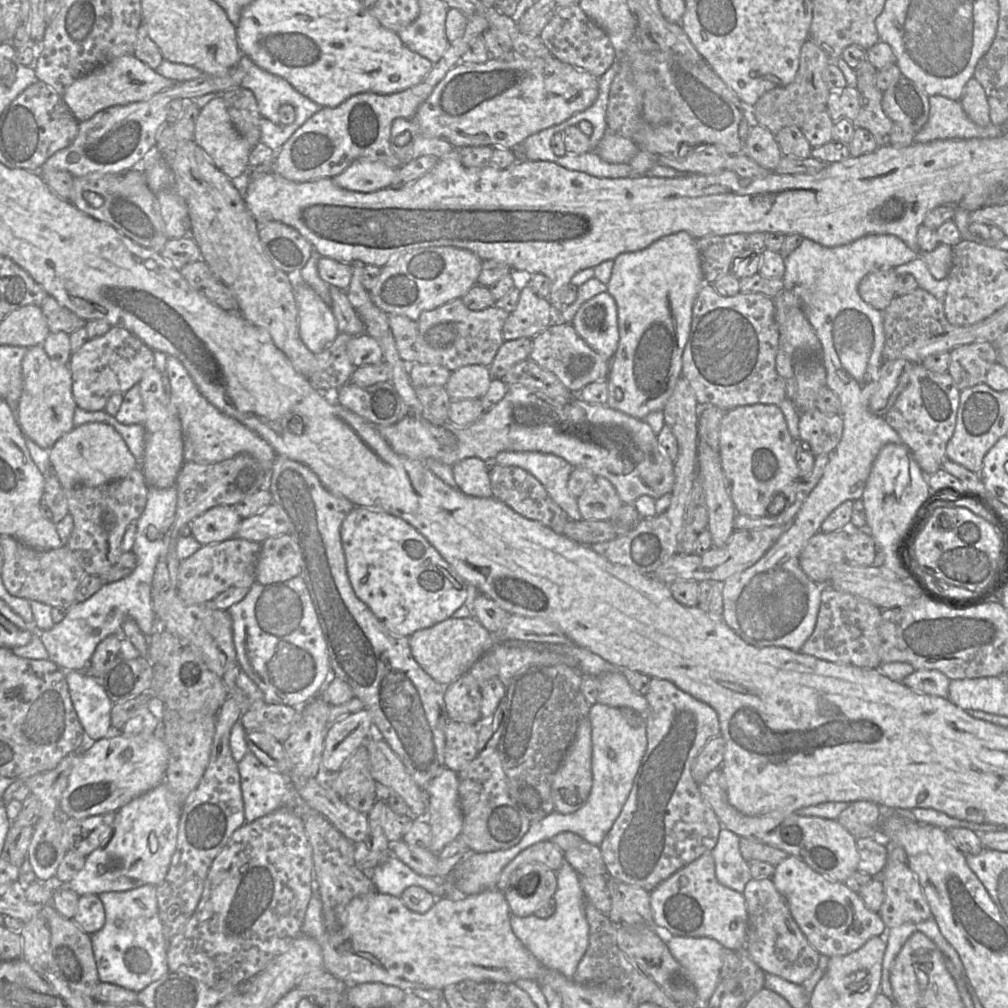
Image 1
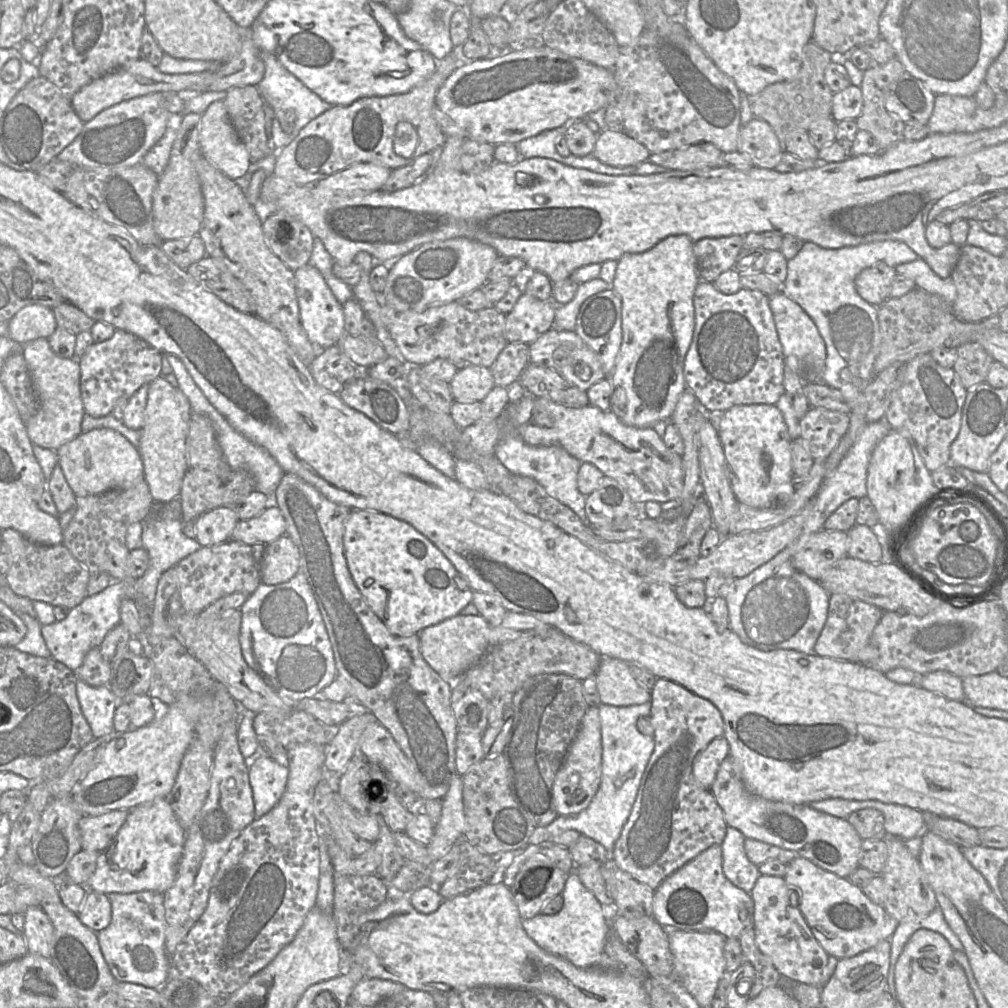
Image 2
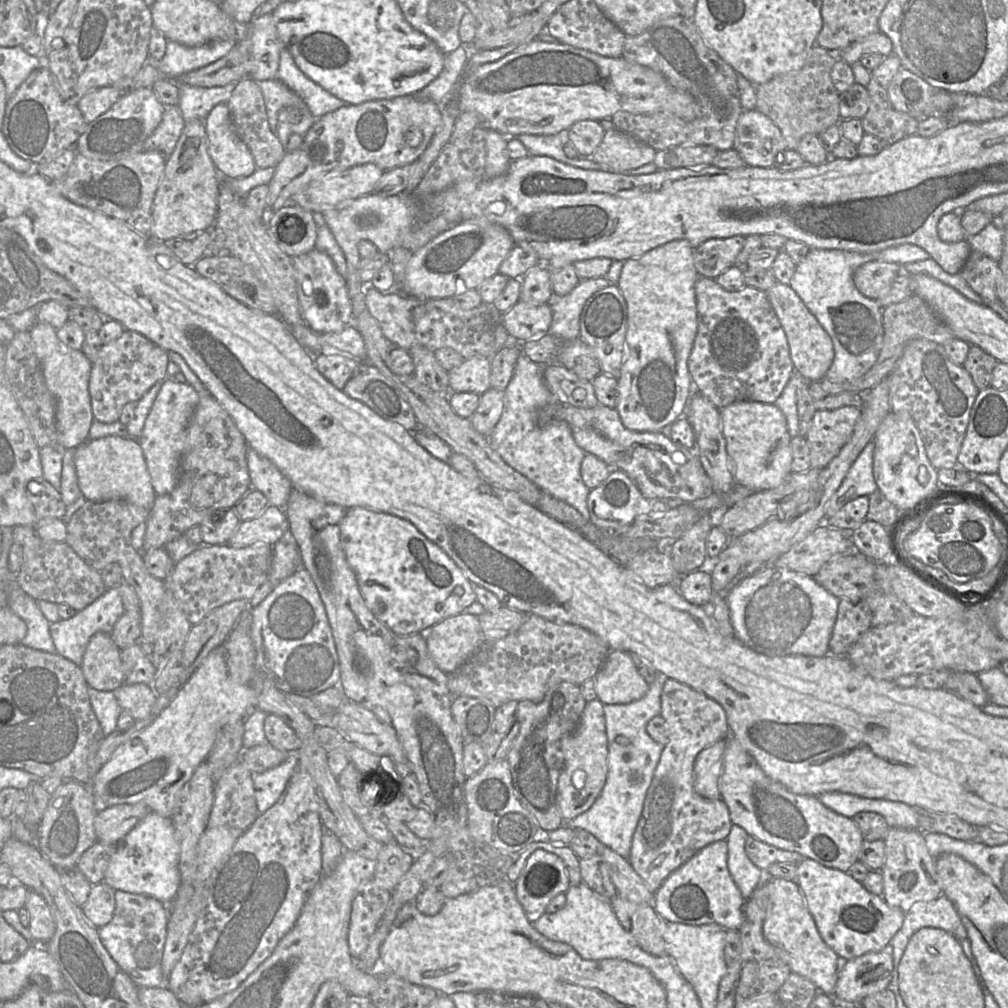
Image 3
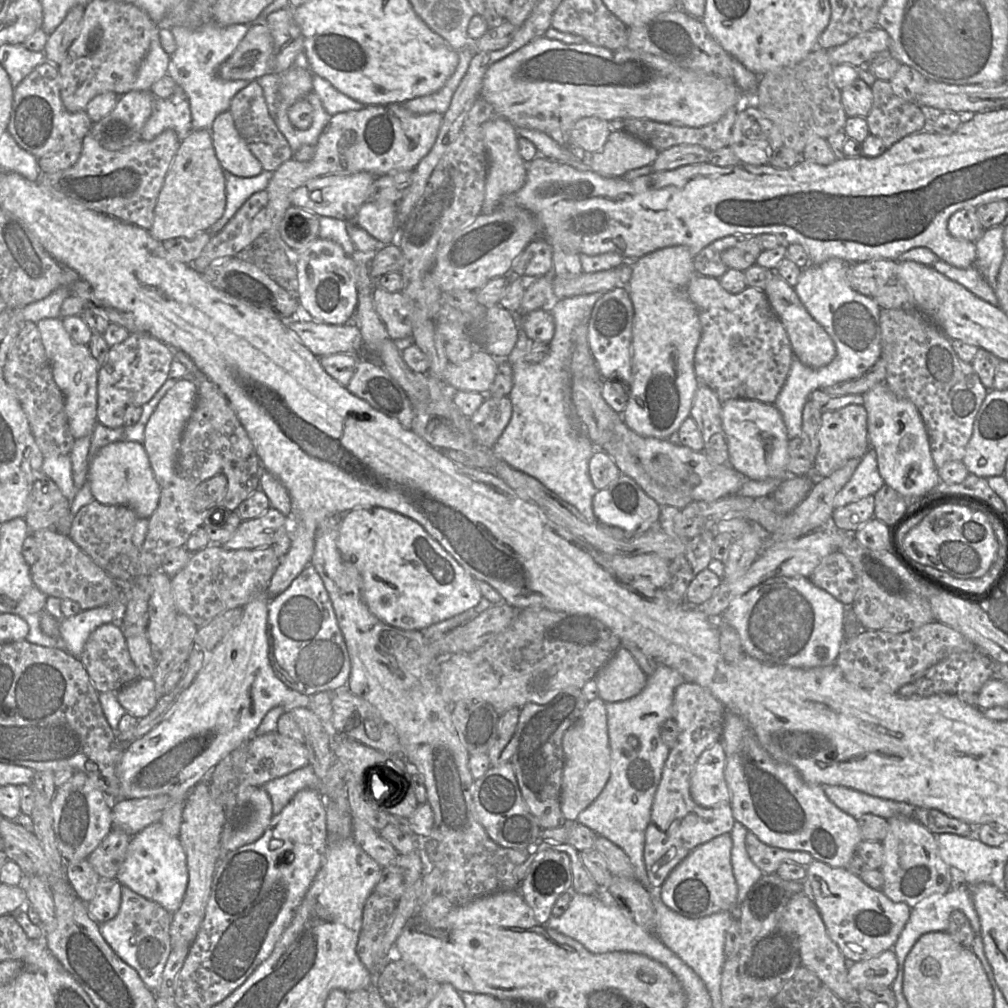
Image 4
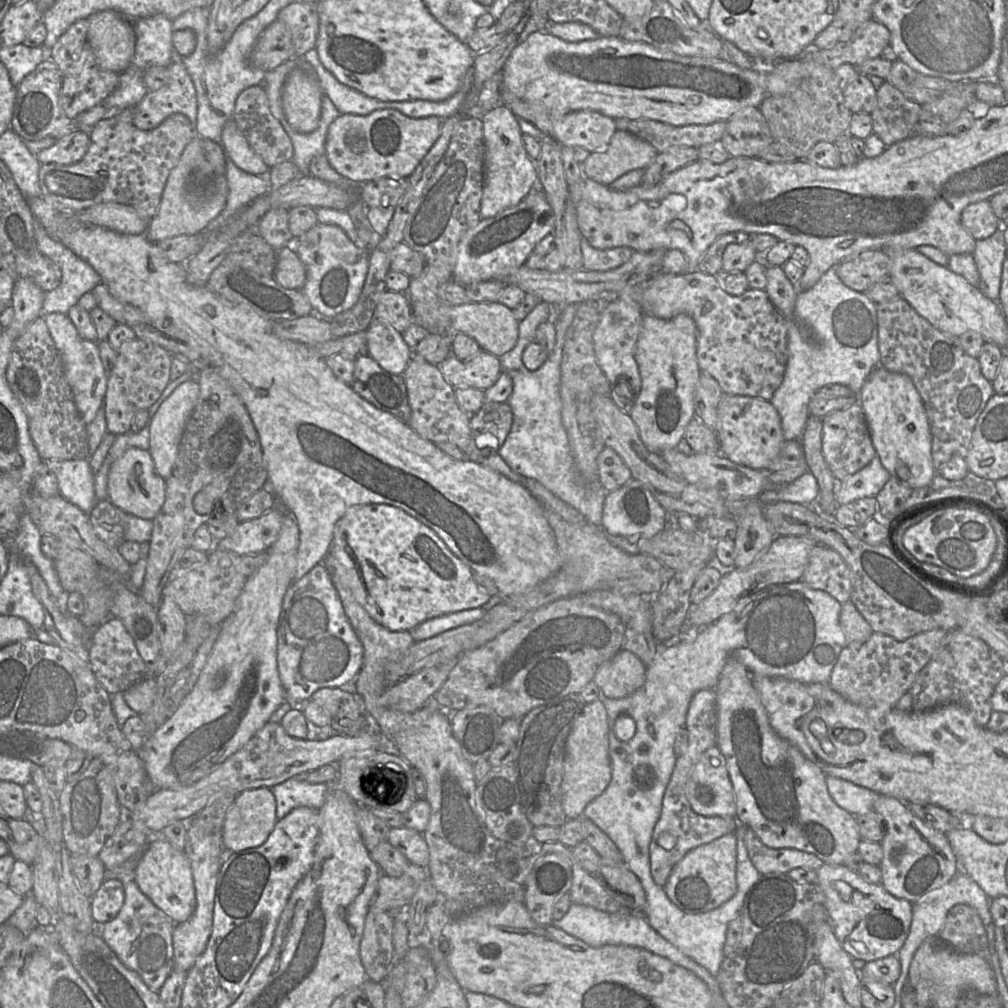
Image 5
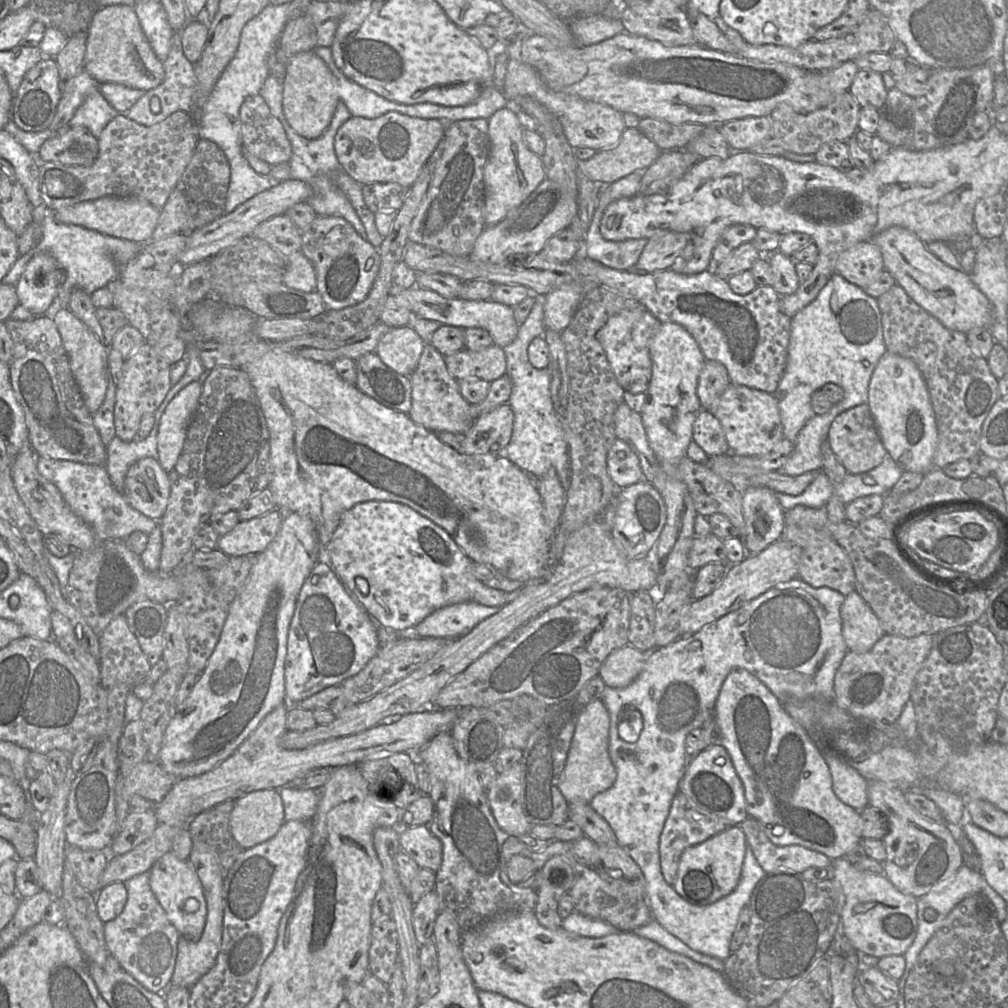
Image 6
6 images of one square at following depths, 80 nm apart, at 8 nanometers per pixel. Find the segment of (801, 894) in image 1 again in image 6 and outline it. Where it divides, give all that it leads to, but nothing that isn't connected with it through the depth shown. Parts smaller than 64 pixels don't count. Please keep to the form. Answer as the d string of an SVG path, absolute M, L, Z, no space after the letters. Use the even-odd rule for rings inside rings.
M846 858L832 859L829 879L837 881L845 895L840 927L843 935L859 954L882 958L903 955L915 939L917 898L899 891L882 875L859 871Z

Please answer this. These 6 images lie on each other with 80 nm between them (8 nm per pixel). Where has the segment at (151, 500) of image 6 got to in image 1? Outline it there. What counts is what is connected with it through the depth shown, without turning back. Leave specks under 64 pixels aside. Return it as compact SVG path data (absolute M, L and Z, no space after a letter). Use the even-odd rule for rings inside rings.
M89 422L74 427L49 449L51 470L64 489L78 486L96 487L125 477L138 467L121 435L110 425Z

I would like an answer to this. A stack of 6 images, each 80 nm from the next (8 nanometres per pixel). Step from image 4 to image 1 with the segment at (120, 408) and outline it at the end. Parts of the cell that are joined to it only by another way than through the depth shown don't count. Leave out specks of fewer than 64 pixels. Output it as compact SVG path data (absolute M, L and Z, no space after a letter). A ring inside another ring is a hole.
M111 327L103 336L88 340L78 351L70 356L68 366L72 376L72 394L77 407L90 411L105 410L108 399L115 393L126 393L138 384L143 374L154 367L154 350L134 334L122 327Z

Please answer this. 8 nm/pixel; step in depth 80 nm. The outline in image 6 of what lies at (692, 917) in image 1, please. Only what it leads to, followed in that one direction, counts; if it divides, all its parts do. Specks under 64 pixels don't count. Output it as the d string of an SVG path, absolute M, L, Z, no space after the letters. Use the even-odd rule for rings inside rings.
M738 825L730 826L708 840L688 847L681 855L674 890L687 902L710 905L729 895L738 885L747 848L744 832Z

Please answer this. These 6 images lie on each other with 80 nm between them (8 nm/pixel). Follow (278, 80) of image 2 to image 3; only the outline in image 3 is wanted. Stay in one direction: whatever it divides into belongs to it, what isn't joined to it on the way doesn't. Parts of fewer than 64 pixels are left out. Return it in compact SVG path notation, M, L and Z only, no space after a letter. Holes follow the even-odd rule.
M286 49L280 54L276 79L295 92L316 119L343 106L348 106L346 102L332 95L307 77L297 67L293 57Z

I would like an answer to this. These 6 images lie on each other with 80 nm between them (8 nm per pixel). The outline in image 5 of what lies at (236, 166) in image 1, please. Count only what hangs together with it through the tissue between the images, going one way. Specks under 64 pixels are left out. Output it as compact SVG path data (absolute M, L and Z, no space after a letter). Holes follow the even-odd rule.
M232 119L222 129L221 145L226 156L242 171L256 176L270 173L271 168L250 148Z

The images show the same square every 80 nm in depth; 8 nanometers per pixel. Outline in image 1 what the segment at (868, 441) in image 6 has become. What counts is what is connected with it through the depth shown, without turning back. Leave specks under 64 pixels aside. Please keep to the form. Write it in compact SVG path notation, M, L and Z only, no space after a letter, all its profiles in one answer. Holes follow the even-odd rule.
M818 409L800 413L799 439L810 444L815 456L830 454L838 445L843 432L843 419L839 414L826 414Z

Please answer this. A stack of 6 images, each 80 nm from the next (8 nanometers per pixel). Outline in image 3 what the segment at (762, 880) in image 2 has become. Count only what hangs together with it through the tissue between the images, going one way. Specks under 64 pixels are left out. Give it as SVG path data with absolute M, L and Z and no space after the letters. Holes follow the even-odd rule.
M766 877L769 902L763 922L763 935L774 947L781 960L790 968L791 973L810 980L825 994L833 994L837 980L839 956L824 942L811 915L801 888L794 881Z

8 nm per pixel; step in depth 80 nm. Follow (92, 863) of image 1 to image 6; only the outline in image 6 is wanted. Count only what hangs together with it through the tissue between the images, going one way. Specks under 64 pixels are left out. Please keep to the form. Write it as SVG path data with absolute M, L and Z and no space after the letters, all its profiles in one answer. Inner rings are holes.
M172 851L167 852L150 868L149 885L180 937L198 941L205 926L207 906L201 883L189 862L178 859Z

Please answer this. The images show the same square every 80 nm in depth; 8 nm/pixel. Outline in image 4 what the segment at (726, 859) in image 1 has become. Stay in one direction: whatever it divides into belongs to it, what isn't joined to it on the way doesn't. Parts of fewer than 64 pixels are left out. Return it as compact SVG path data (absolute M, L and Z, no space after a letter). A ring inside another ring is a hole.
M738 822L734 823L730 832L732 839L731 865L738 889L738 906L743 903L751 887L764 875L751 861L746 851L745 837L747 833L747 829Z

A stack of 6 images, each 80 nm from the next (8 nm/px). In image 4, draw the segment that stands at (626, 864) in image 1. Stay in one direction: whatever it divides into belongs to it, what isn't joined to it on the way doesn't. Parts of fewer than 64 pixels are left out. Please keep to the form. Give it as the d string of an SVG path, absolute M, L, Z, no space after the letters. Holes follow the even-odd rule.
M684 682L675 689L672 719L677 725L678 735L665 762L662 777L654 796L650 821L645 831L643 859L649 882L653 888L660 889L671 871L695 848L720 835L730 833L735 823L729 804L704 808L697 805L690 794L690 779L696 762L707 748L720 742L725 715L726 708L708 689L691 682Z

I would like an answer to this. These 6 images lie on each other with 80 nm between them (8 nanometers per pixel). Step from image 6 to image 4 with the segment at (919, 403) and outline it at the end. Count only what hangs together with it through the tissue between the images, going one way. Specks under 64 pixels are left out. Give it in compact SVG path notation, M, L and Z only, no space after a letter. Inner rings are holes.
M883 382L863 394L863 407L867 413L869 445L876 454L884 483L906 499L921 499L928 495L941 480L932 460L923 420L915 405L896 396Z

